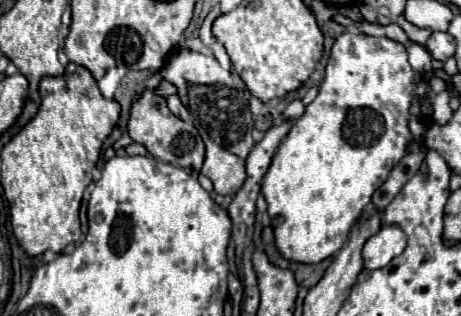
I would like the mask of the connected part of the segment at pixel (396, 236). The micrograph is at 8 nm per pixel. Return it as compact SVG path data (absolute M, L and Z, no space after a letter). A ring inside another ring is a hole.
M382 226L380 232L376 236L372 236L364 250L364 268L368 270L376 270L376 268L384 268L392 258L400 256L406 248L406 234L402 232L402 228L398 226Z

